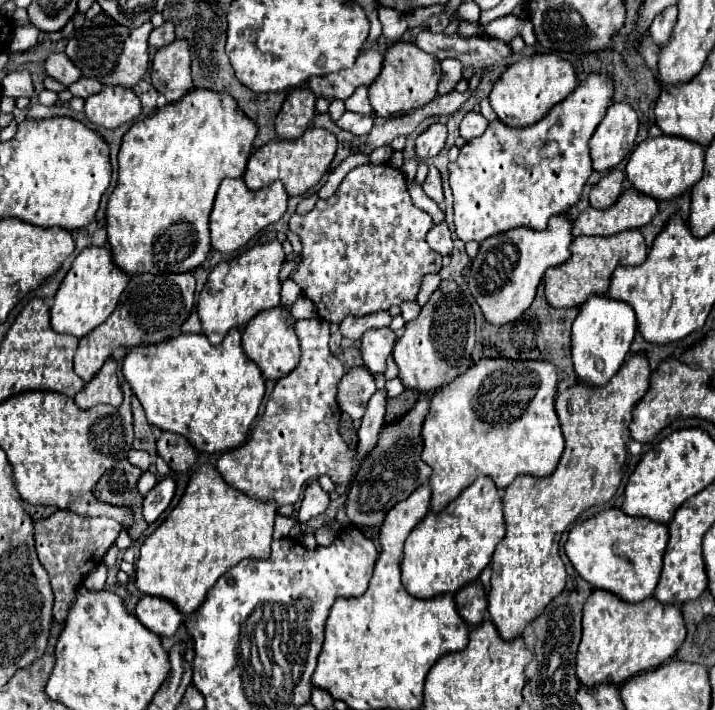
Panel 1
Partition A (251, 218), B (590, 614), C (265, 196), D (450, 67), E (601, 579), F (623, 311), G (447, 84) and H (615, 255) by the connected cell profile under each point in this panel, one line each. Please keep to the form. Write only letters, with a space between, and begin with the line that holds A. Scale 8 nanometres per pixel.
A C
B
D G
E
F
H

